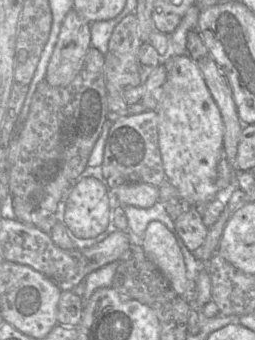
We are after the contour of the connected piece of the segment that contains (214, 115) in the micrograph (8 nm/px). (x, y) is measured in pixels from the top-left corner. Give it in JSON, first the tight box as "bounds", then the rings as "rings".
{"bounds":[158,55,224,206],"rings":[[[175,55],[163,63],[166,81],[158,115],[158,143],[167,180],[180,192],[184,202],[197,206],[213,200],[218,192],[217,166],[223,156],[224,125],[221,113],[204,81],[200,69],[188,55]]]}

